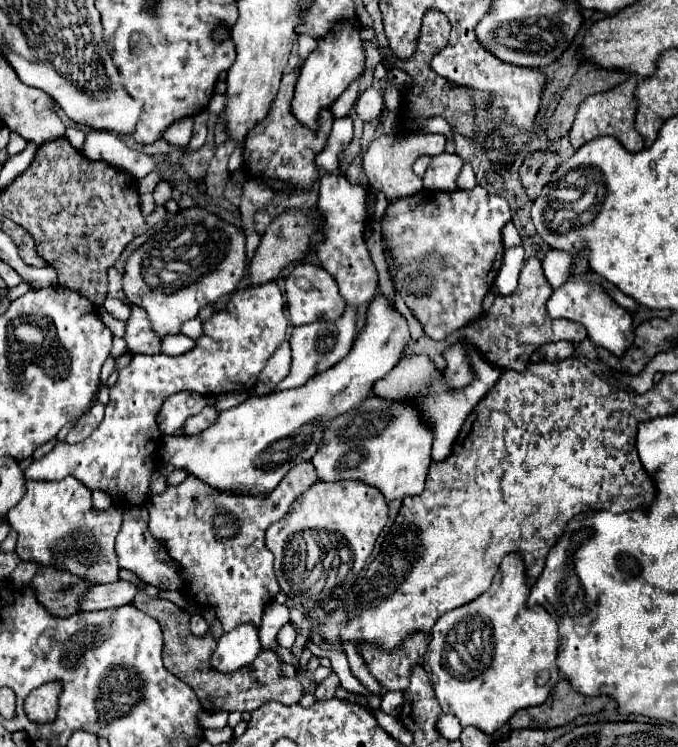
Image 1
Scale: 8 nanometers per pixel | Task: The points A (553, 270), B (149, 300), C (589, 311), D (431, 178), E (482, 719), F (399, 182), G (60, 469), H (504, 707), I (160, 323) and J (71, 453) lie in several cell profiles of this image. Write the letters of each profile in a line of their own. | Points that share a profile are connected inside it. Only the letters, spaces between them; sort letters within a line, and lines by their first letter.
A
B I
C
D
E H
F
G J

